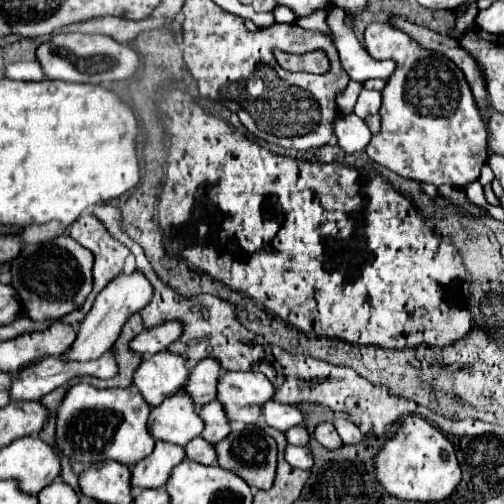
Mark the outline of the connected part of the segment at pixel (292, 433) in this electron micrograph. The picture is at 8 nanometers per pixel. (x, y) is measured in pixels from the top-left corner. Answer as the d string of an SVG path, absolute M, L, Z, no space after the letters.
M292 426L284 434L286 434L288 444L294 444L294 446L306 446L308 440L310 440L310 434L304 426Z

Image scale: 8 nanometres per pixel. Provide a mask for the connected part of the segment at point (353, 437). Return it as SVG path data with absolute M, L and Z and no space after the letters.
M336 416L336 418L332 418L332 424L334 424L334 428L336 428L336 432L340 434L340 438L342 438L344 444L358 444L358 442L362 442L364 434L362 434L362 432L358 430L358 426L356 426L354 422L350 422L348 418Z

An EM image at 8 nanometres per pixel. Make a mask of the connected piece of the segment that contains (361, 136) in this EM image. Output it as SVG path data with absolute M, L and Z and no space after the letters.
M346 114L346 116L338 118L334 132L338 136L338 146L348 154L362 152L372 138L372 132L364 124L364 120L356 118L354 114Z

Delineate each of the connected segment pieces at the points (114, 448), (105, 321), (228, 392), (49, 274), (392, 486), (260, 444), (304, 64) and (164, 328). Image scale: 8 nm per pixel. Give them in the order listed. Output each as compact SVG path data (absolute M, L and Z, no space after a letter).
M84 382L74 384L66 390L56 412L56 452L84 466L104 460L134 466L144 460L154 446L154 438L146 428L148 414L150 406L134 386L128 386L118 394L118 390L98 390Z
M132 272L132 274L120 274L120 278L116 278L116 282L110 282L98 296L96 302L92 306L92 310L86 314L86 318L80 322L80 328L76 332L76 340L74 344L64 352L64 360L66 362L86 362L86 360L96 360L100 358L106 350L112 348L112 344L116 342L124 322L138 310L142 310L148 304L148 298L152 298L152 286L150 282L140 274L140 272Z
M224 372L218 378L218 394L216 400L222 404L226 418L230 422L244 422L254 424L260 418L260 406L272 400L272 384L260 372Z
M62 234L44 244L24 246L22 252L12 260L10 286L16 290L22 302L22 310L34 322L60 320L64 314L84 304L92 292L92 252L80 246L70 236Z
M408 416L402 420L396 434L386 440L374 456L374 480L394 498L412 502L438 502L446 500L460 482L460 464L454 446L444 434L426 422L422 416Z
M248 426L242 432L232 432L228 438L216 444L216 456L218 464L234 474L238 474L248 486L254 486L258 490L268 490L276 476L276 442L272 436L262 432L256 426Z
M274 50L274 56L278 58L276 62L290 72L310 72L310 74L326 74L330 70L330 62L328 56L322 50L314 50L308 52L306 56L294 56L294 54L286 54L282 50Z
M166 322L162 326L144 330L130 340L130 350L140 356L162 352L170 342L174 342L180 336L180 330L182 326L178 322Z

